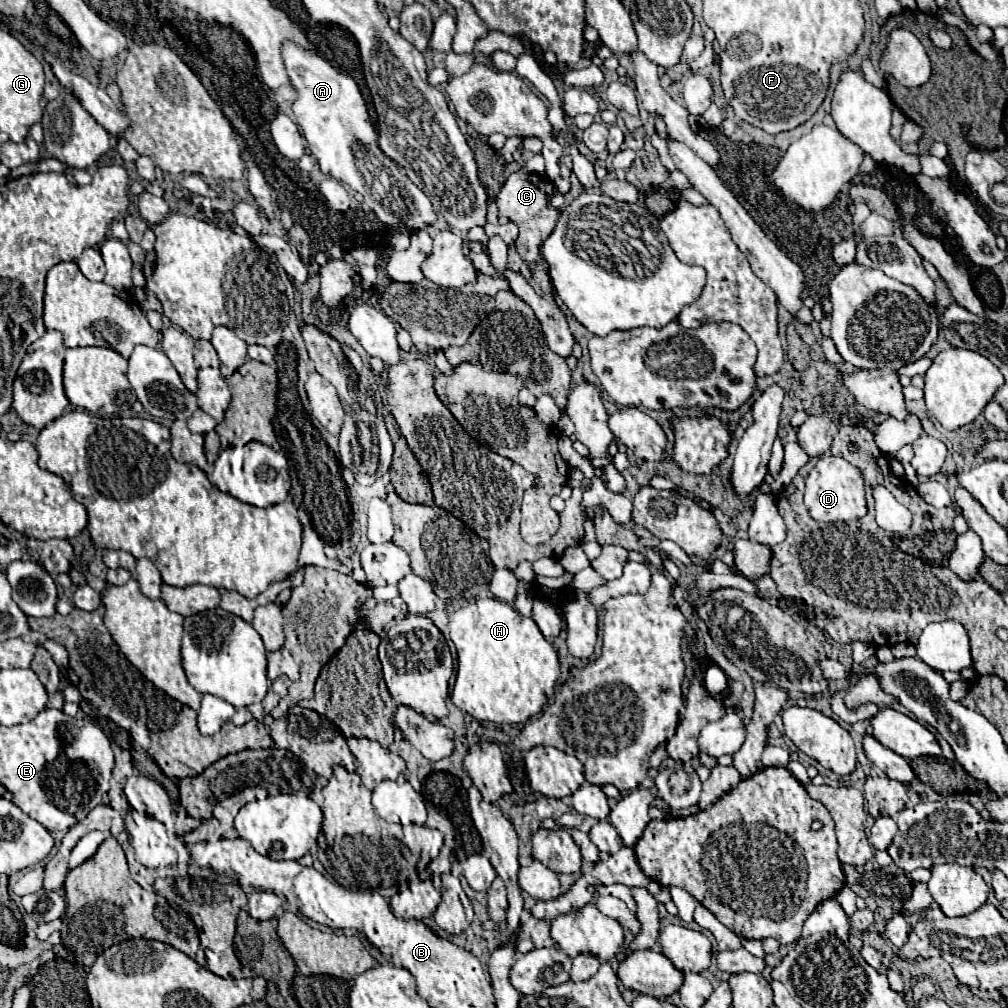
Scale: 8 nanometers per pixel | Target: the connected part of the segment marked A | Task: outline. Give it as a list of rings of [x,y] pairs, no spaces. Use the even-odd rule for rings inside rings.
[[[291,41],[283,45],[283,59],[287,75],[297,91],[297,99],[293,103],[297,125],[309,143],[311,155],[319,161],[321,171],[361,193],[365,205],[387,227],[419,231],[433,225],[437,221],[437,213],[427,195],[415,187],[403,169],[379,149],[379,135],[369,121],[367,105],[357,83],[349,75],[331,67],[315,51],[303,51]]]

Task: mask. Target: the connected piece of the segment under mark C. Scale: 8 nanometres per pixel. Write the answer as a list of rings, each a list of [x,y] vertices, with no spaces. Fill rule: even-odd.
[[[511,173],[509,179],[505,181],[505,185],[501,187],[499,195],[497,195],[497,205],[499,211],[503,215],[509,217],[509,221],[513,221],[519,227],[519,235],[515,239],[515,247],[523,259],[523,263],[529,267],[529,271],[533,273],[539,289],[543,291],[543,297],[551,299],[553,297],[553,283],[549,279],[549,267],[539,251],[543,239],[547,239],[547,235],[551,235],[551,231],[555,229],[561,213],[559,209],[553,209],[549,203],[555,195],[555,185],[543,175],[537,173]]]

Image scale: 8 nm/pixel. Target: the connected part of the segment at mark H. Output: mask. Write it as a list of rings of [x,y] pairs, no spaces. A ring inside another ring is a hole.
[[[477,599],[467,607],[461,607],[449,617],[451,641],[457,647],[457,681],[453,687],[451,701],[477,721],[491,723],[525,723],[529,717],[541,711],[547,699],[555,691],[555,683],[561,677],[559,659],[553,645],[541,635],[539,627],[531,617],[523,617],[511,605],[499,599]]]

